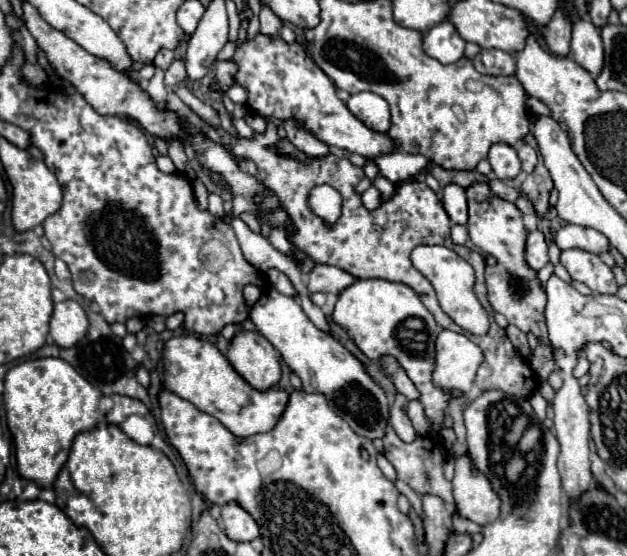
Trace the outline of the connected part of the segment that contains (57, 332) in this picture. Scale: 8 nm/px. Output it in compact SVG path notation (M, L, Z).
M62 301L54 305L50 319L50 335L58 347L74 347L88 329L86 311L76 301Z

